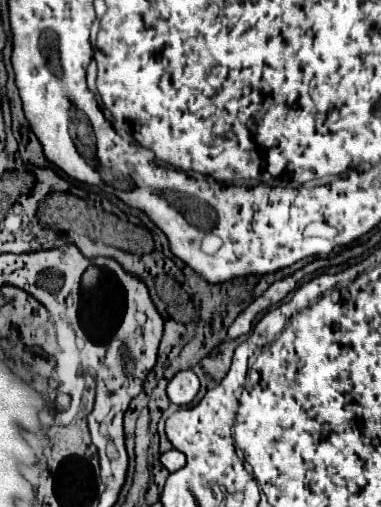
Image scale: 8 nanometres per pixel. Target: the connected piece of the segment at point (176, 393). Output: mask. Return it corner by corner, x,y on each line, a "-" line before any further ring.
186,369
176,373
174,379
168,383
168,399
178,407
186,407
194,401
198,389
200,389
200,381
196,373
192,369

